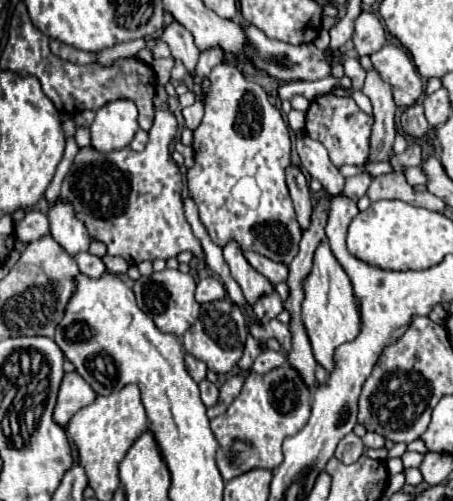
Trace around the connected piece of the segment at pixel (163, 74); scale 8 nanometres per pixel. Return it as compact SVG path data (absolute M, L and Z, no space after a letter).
M172 57L153 60L151 67L154 71L157 85L164 87L170 81L174 63L175 61Z

